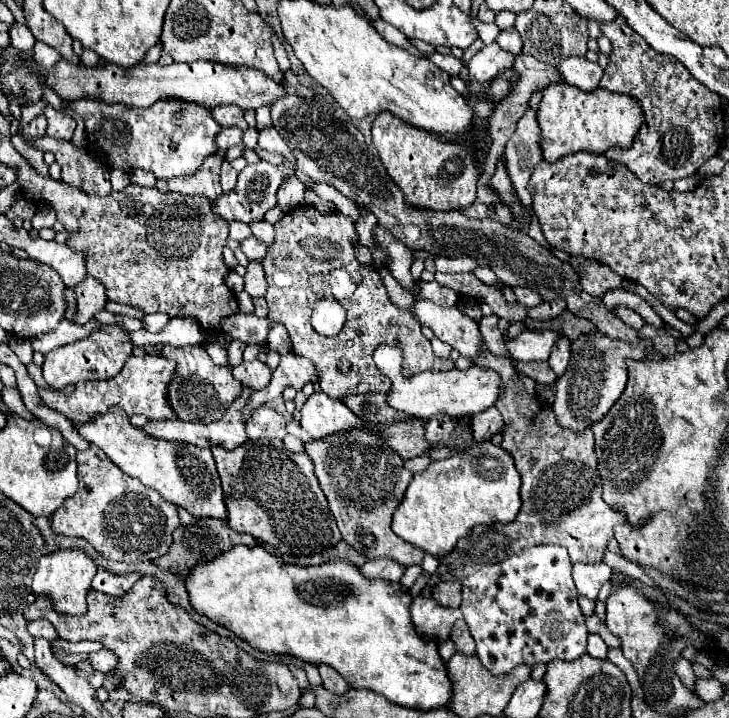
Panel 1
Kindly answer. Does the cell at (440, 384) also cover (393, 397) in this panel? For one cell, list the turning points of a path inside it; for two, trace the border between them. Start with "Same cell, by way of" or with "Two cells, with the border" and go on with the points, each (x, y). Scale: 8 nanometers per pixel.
Same cell, by way of (417, 387)

